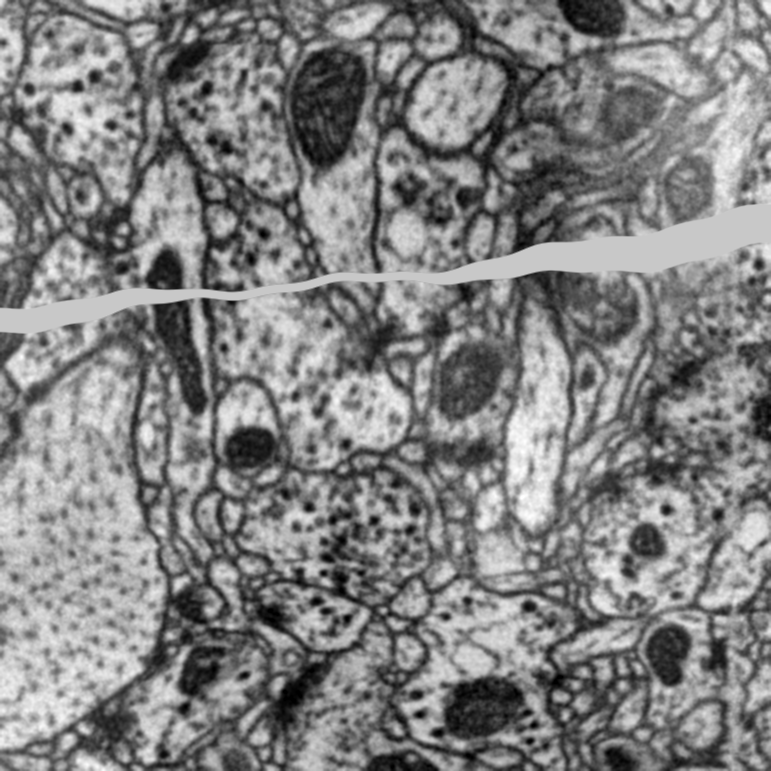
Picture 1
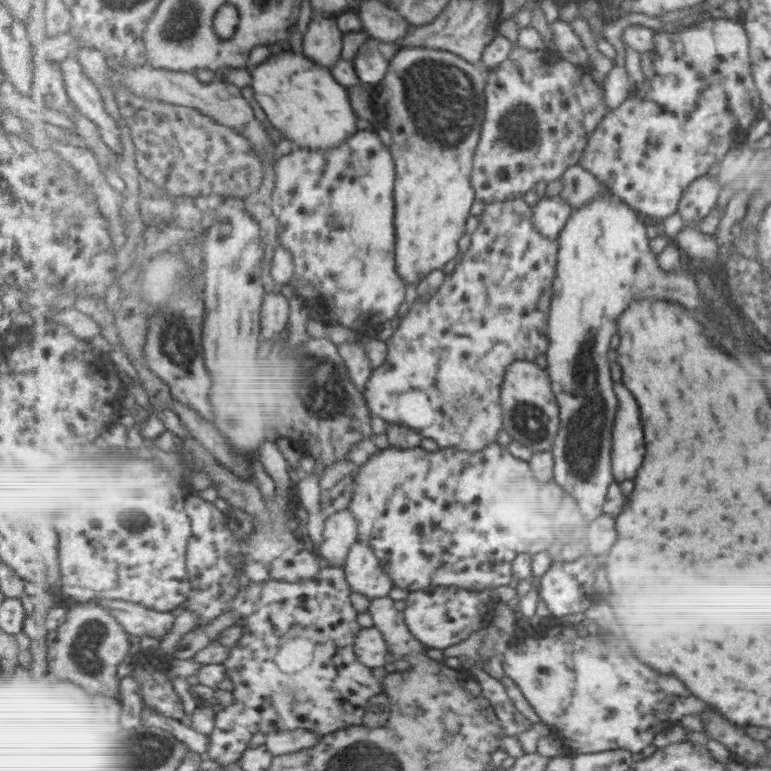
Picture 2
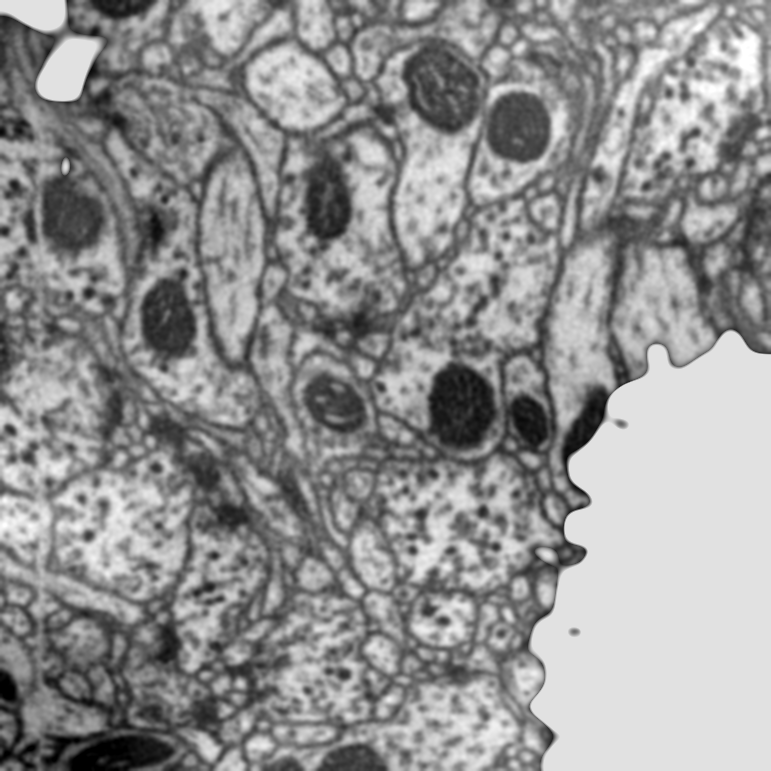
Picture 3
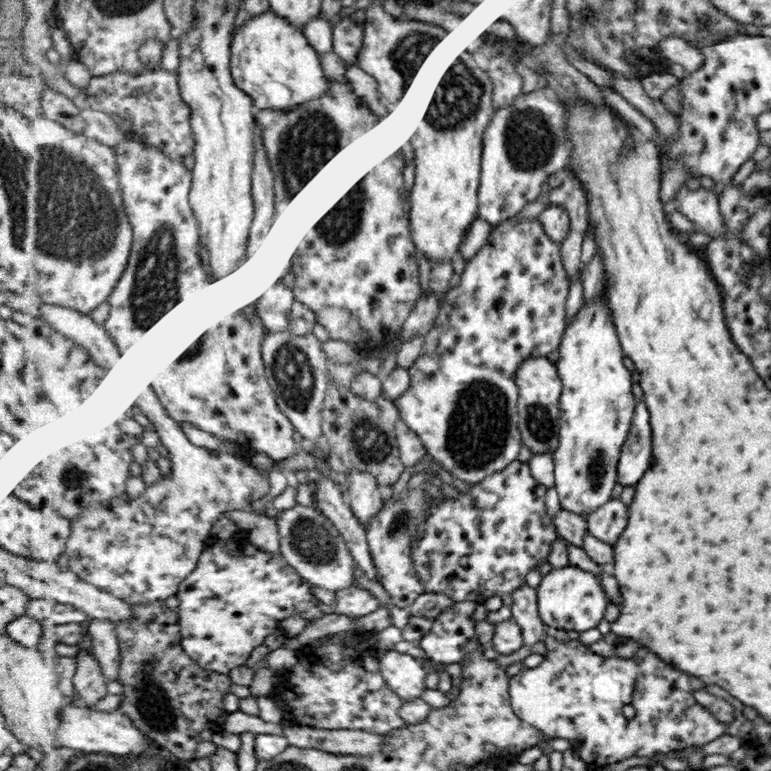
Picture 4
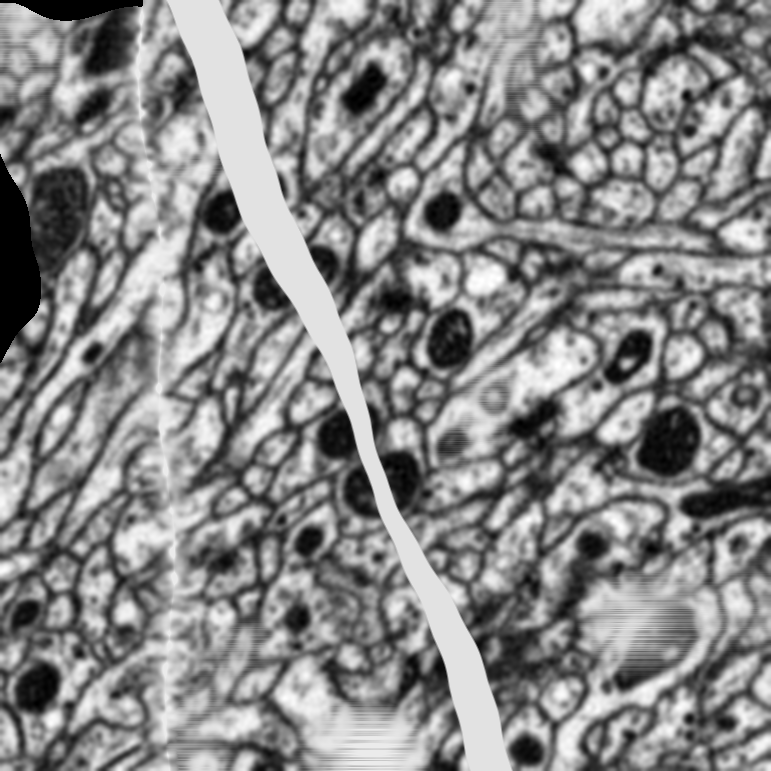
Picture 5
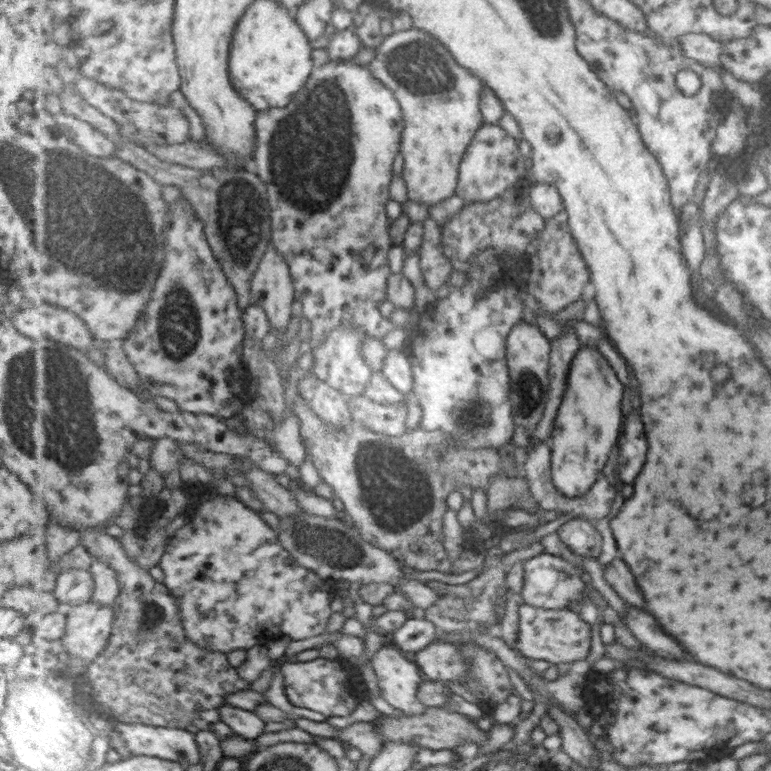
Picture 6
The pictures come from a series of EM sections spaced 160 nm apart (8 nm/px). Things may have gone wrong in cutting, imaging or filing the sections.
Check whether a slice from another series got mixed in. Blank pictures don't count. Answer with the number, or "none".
5

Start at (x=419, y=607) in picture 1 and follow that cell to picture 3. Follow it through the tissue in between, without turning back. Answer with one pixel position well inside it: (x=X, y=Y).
(x=372, y=558)

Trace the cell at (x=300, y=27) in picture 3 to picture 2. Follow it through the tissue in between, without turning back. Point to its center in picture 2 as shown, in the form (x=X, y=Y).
(x=323, y=42)

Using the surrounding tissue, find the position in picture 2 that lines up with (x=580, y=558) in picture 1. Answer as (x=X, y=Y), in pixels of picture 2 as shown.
(x=192, y=544)

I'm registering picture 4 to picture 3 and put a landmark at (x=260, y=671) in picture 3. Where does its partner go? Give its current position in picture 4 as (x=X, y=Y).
(x=269, y=681)

